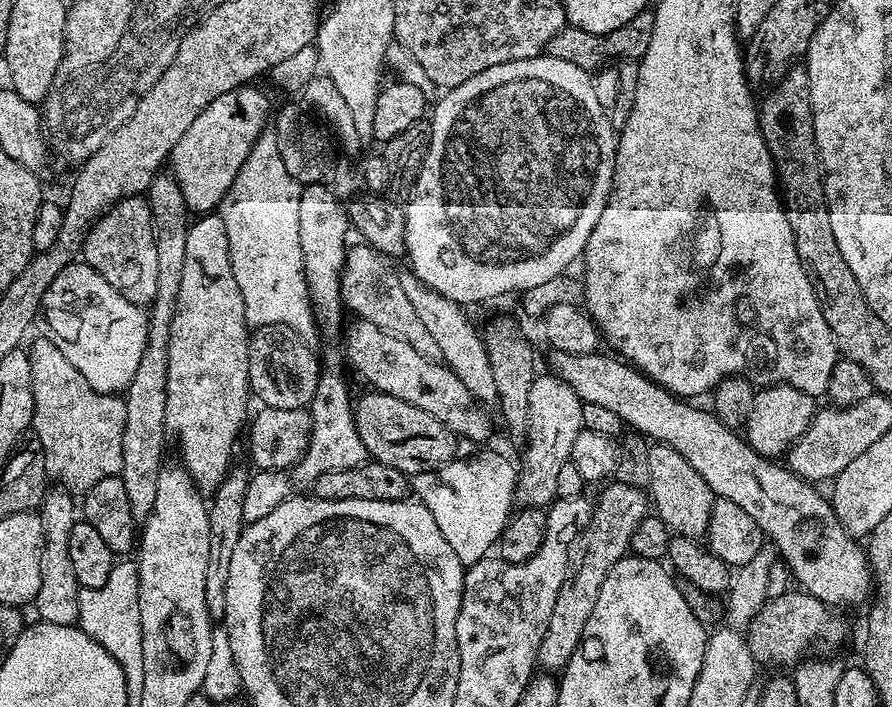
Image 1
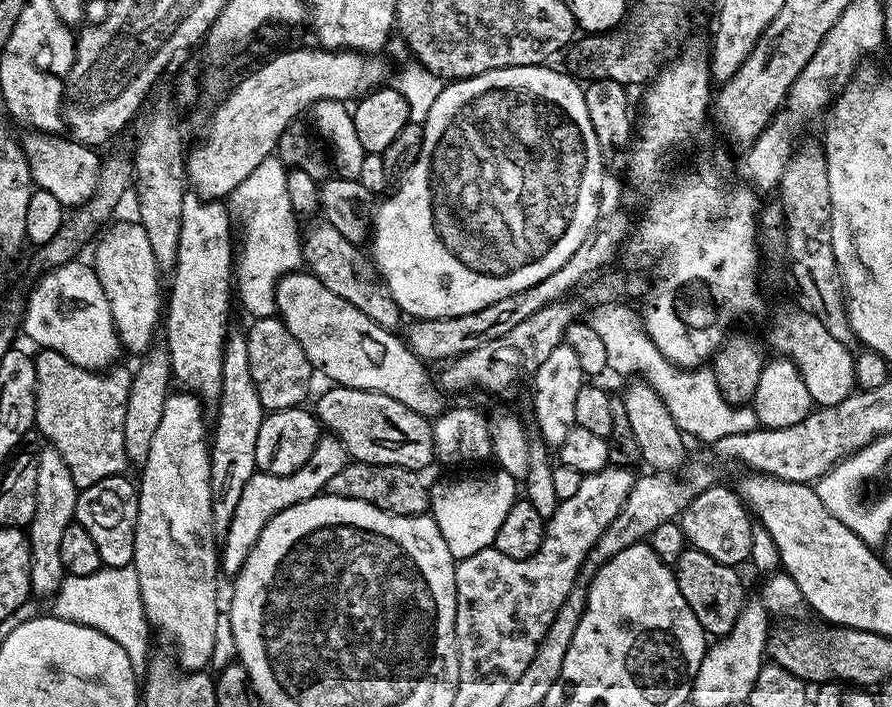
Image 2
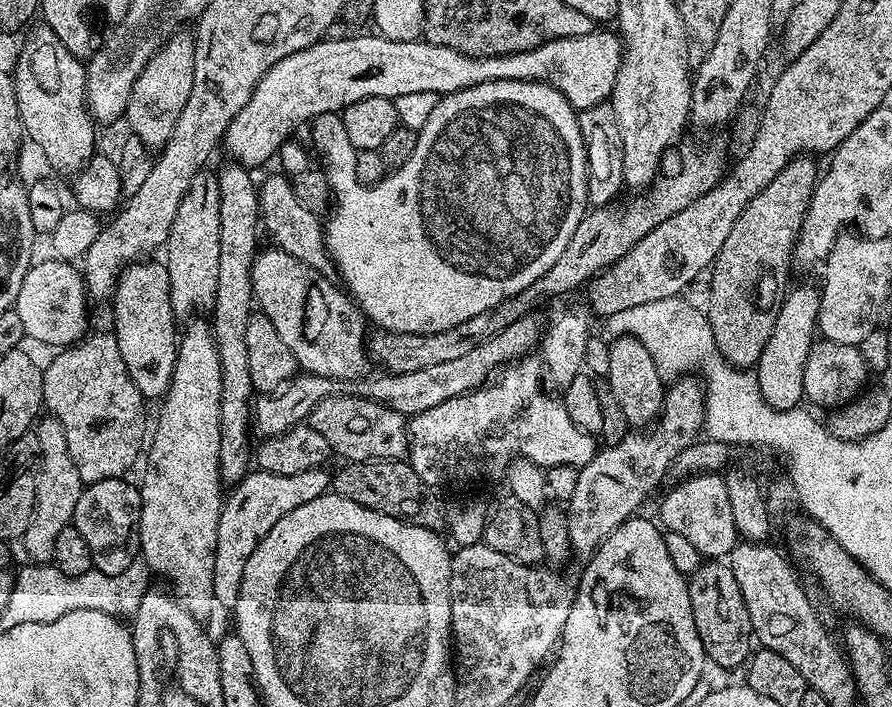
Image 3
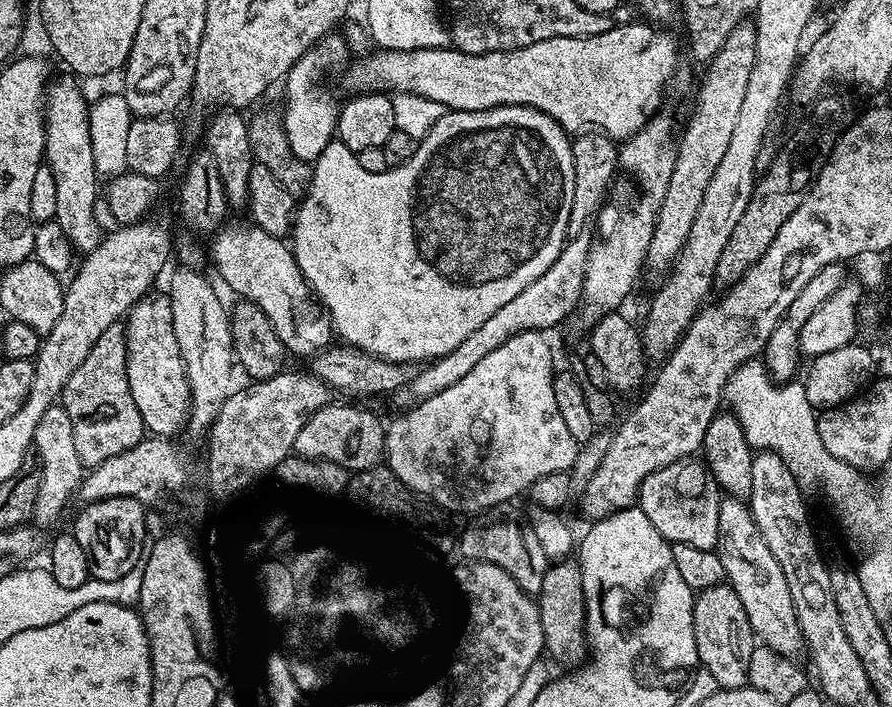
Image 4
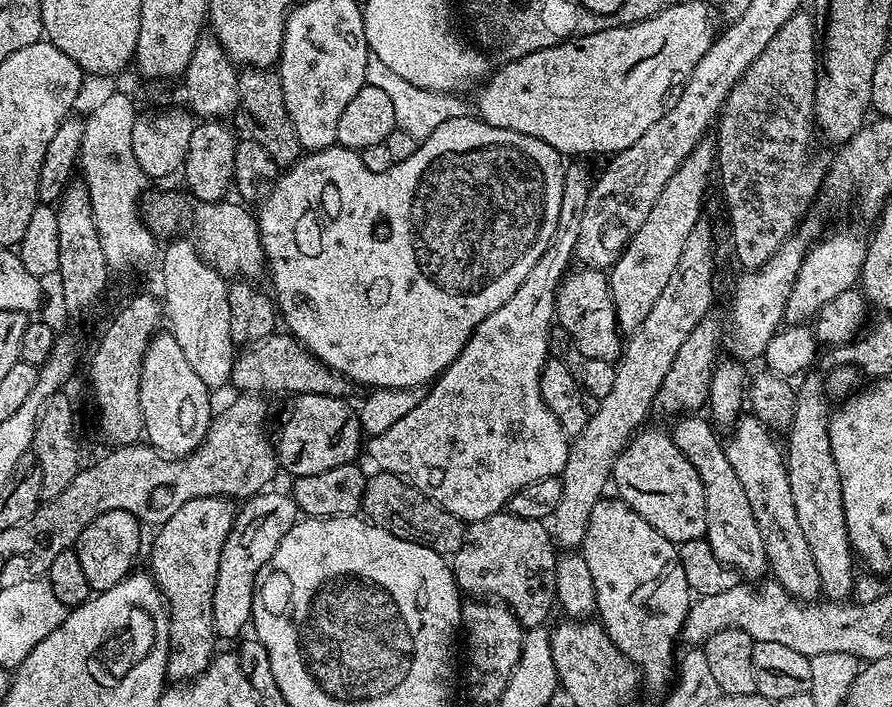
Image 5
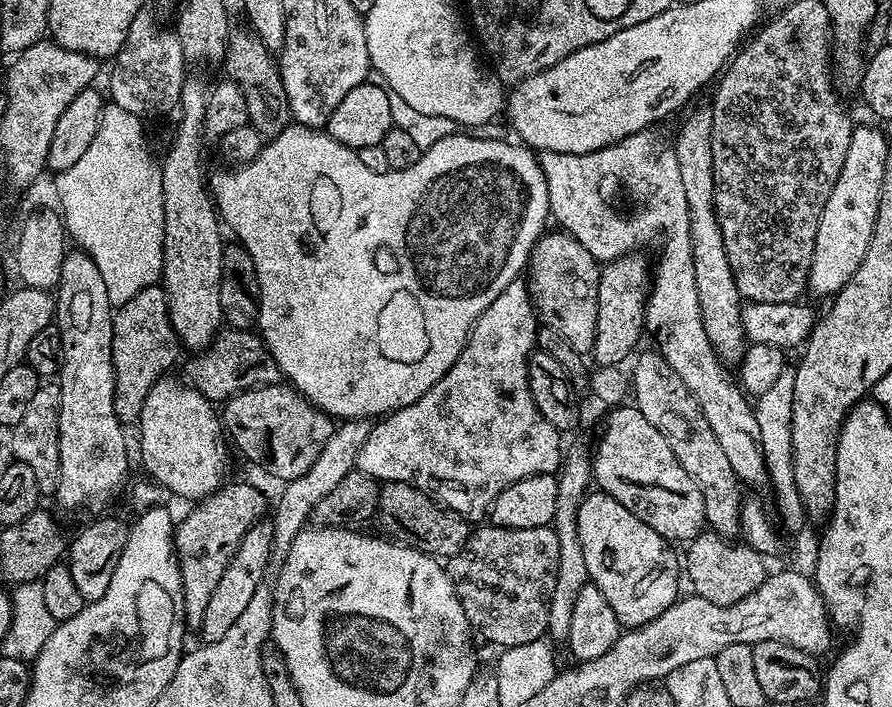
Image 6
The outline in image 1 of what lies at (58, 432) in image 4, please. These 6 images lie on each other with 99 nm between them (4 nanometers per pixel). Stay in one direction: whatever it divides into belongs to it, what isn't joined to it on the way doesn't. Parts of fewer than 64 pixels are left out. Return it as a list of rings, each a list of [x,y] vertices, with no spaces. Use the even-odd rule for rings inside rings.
[[[53,487],[45,495],[38,515],[44,527],[44,550],[42,552],[42,586],[34,601],[34,609],[41,621],[54,626],[73,626],[78,621],[78,598],[80,583],[74,578],[74,565],[70,563],[70,530],[74,530],[78,519],[78,504],[73,493]]]

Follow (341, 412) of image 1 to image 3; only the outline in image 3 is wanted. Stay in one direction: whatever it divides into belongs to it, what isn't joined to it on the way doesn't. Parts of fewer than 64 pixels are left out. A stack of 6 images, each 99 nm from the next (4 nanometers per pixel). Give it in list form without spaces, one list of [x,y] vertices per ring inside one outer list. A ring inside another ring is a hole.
[[[327,467],[311,468],[302,470],[302,474],[287,476],[252,470],[229,491],[232,492],[229,496],[227,493],[220,505],[218,542],[214,550],[214,598],[221,609],[235,609],[242,590],[242,574],[246,574],[246,562],[250,562],[250,554],[254,554],[258,542],[262,542],[290,510],[298,510],[298,506],[306,506],[306,502],[314,502],[314,498],[329,491],[333,473],[328,471]]]

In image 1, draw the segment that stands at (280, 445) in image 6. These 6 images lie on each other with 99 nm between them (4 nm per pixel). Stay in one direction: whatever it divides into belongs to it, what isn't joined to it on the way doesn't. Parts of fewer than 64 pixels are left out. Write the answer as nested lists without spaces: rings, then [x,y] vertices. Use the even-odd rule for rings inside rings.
[[[368,390],[364,397],[354,404],[354,422],[358,430],[358,438],[362,438],[365,453],[375,463],[394,466],[394,470],[402,470],[411,478],[441,468],[451,460],[457,459],[456,443],[458,437],[434,414],[426,414],[426,410],[418,410],[418,406],[410,406],[410,402],[402,402],[402,398],[394,398],[385,392]]]

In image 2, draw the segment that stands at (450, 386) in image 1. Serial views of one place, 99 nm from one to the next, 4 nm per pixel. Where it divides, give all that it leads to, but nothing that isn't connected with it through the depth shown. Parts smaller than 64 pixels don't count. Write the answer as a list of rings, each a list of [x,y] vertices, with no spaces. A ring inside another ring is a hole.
[[[297,270],[281,278],[276,287],[276,309],[279,319],[284,321],[290,334],[298,338],[302,354],[306,354],[313,369],[319,375],[321,372],[328,382],[341,388],[357,388],[386,394],[386,398],[394,398],[394,402],[402,402],[402,406],[410,406],[410,410],[429,418],[438,417],[445,412],[445,393],[438,387],[434,376],[428,373],[429,365],[419,360],[393,329],[378,326],[378,322],[366,318],[366,314],[362,314],[358,306],[350,306],[346,298],[338,298],[338,294],[330,290],[330,286],[323,284],[311,272]]]

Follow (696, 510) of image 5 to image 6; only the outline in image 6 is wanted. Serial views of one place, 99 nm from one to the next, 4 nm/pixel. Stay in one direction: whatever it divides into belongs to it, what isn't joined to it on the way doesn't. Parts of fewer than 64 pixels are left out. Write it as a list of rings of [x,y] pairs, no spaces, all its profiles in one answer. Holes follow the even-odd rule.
[[[616,406],[608,416],[608,425],[591,453],[592,476],[599,491],[613,496],[630,514],[634,514],[650,530],[666,541],[687,542],[705,531],[704,503],[698,482],[682,470],[682,462],[674,458],[670,442],[662,438],[635,406]]]

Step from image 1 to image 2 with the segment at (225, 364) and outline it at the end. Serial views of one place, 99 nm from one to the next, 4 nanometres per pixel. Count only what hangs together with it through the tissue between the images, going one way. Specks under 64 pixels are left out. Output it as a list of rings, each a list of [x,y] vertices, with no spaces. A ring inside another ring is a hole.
[[[195,194],[185,195],[182,202],[182,234],[178,234],[176,268],[170,274],[172,293],[166,296],[166,347],[172,355],[172,379],[201,401],[219,401],[222,390],[224,343],[228,341],[228,315],[234,308],[234,220],[227,203],[205,200]]]

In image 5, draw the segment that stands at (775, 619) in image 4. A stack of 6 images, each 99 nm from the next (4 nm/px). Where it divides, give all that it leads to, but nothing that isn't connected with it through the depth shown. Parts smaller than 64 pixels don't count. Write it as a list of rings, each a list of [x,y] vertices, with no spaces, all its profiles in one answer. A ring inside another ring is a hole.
[[[688,414],[683,419],[681,424],[670,428],[670,435],[702,478],[708,511],[707,542],[721,562],[733,568],[745,581],[759,581],[759,576],[769,571],[768,555],[762,530],[758,530],[758,518],[754,518],[754,510],[750,510],[746,489],[742,487],[738,474],[734,474],[734,466],[730,466],[725,445],[716,437],[717,429],[707,419],[704,421],[700,414]]]

